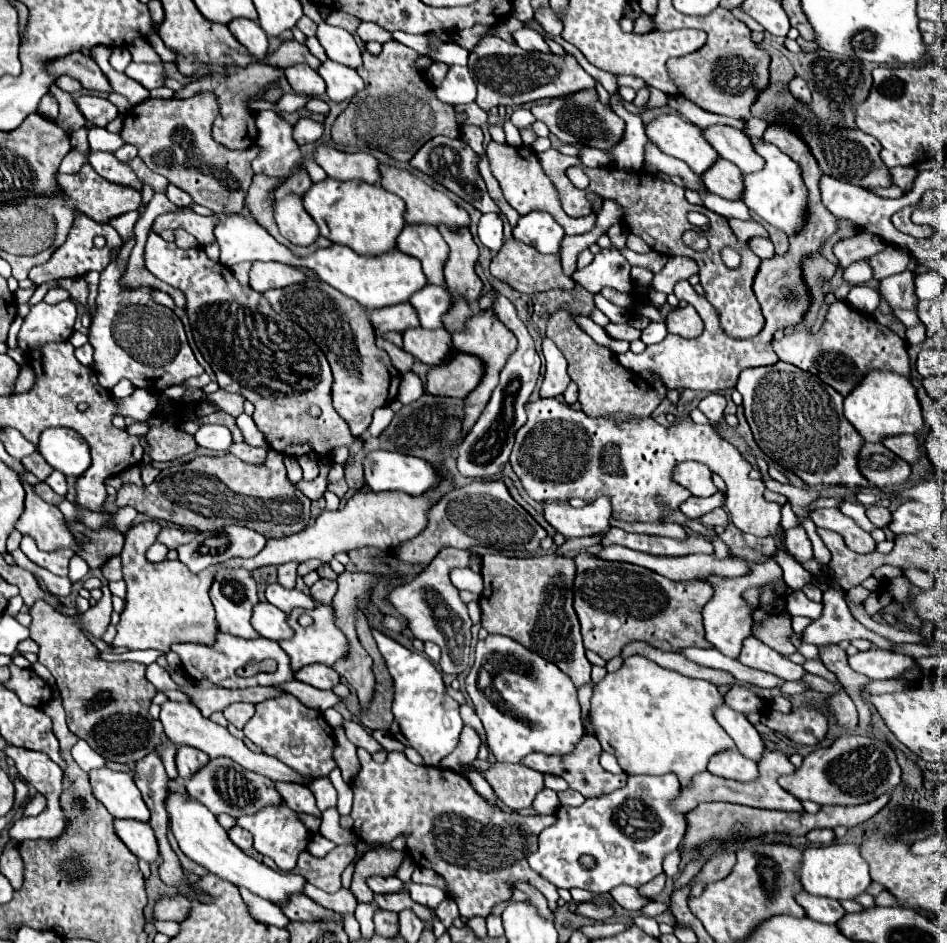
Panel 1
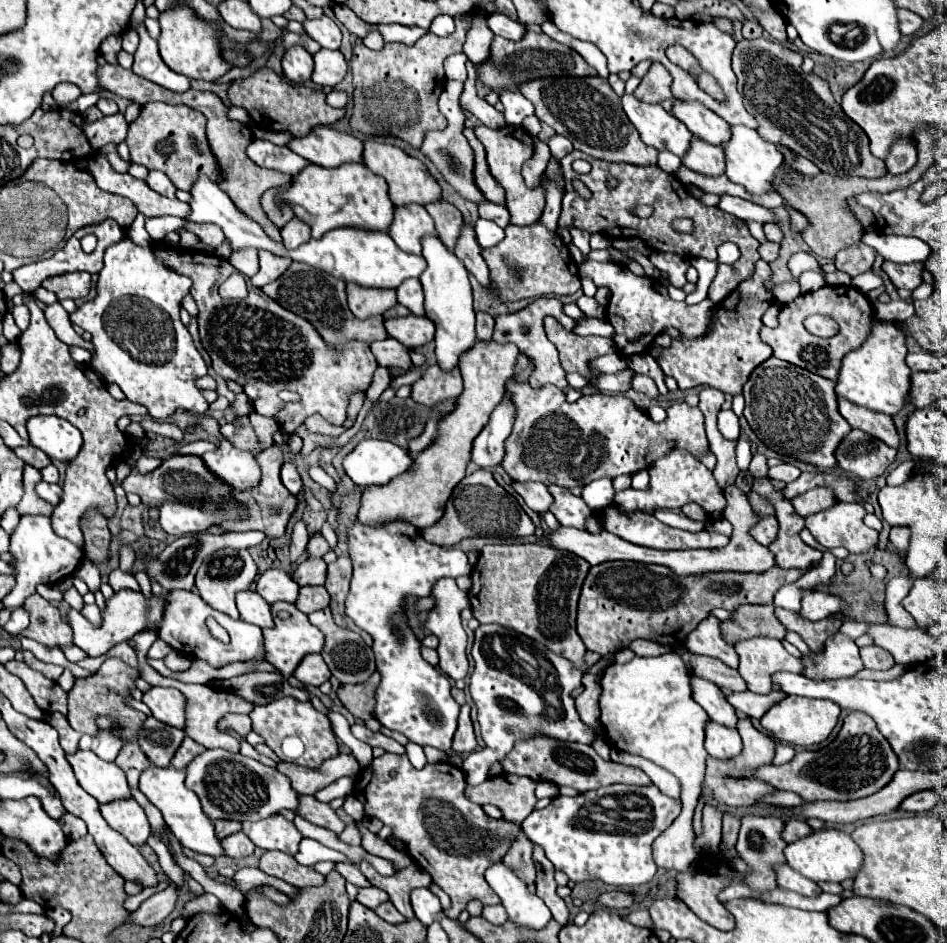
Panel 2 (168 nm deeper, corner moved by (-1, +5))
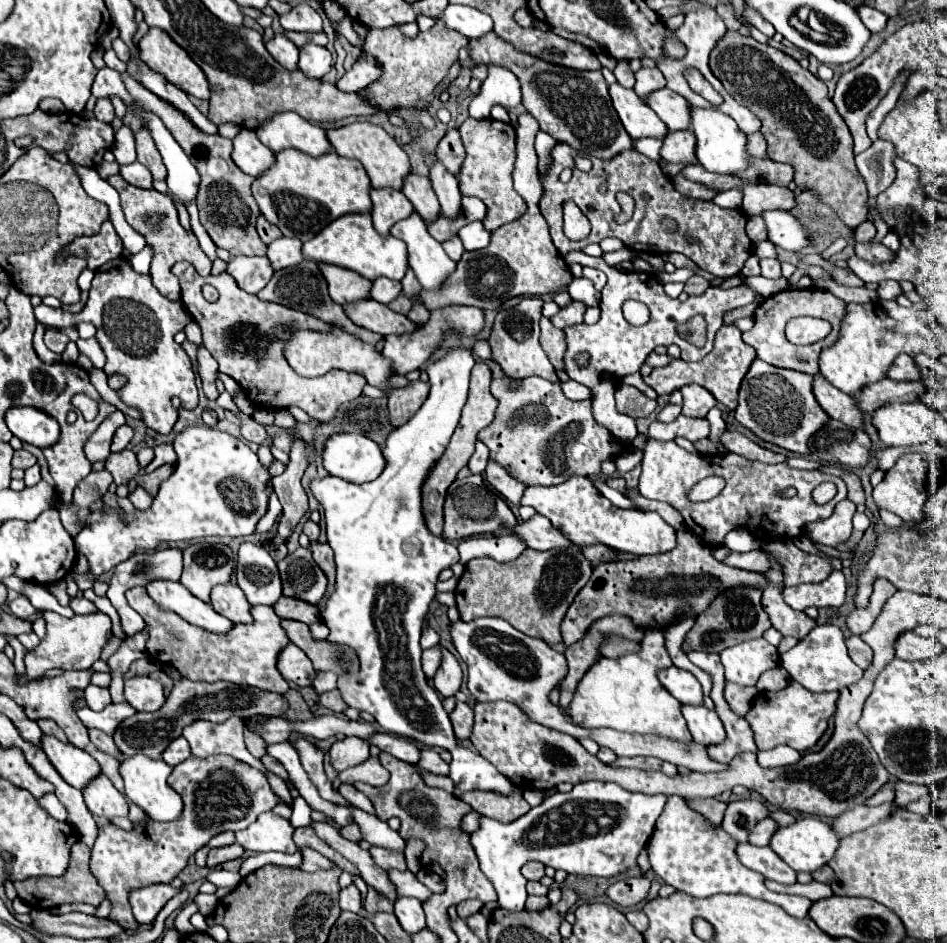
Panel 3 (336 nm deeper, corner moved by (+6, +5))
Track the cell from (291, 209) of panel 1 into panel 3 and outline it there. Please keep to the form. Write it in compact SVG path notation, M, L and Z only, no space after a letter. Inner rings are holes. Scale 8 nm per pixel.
M280 237L280 239L272 241L272 245L268 245L266 257L274 271L298 265L304 261L302 243L296 241L296 237Z

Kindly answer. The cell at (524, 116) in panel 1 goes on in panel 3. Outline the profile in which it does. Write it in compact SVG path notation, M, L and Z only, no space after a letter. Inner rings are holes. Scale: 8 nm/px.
M494 63L488 65L488 77L482 83L480 95L476 95L470 103L470 117L490 117L492 105L502 105L506 109L516 109L520 105L518 77L512 71Z

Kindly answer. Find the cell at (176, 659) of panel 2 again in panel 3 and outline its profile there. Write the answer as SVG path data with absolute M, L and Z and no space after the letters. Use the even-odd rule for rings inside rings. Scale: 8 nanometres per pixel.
M186 677L174 683L174 689L160 711L154 713L136 713L130 717L130 721L124 721L112 735L116 747L126 757L132 755L146 755L152 759L158 759L162 751L182 735L182 729L198 719L210 721L210 723L224 723L230 717L242 717L250 719L252 715L282 715L288 709L288 703L278 693L260 693L260 689L244 687L244 685L232 685L228 681L216 681L212 685L202 681L188 681Z

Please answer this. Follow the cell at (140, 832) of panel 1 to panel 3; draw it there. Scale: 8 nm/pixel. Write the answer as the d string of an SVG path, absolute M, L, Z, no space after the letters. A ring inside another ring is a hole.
M98 775L94 777L84 789L84 801L92 815L102 817L102 819L112 819L112 817L126 817L128 815L128 803L126 797L108 781L108 777Z

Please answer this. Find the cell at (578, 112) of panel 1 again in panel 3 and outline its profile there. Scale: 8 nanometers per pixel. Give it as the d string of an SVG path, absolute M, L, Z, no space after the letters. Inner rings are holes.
M486 33L480 39L470 39L470 57L476 63L498 63L504 65L506 69L510 69L522 85L522 105L526 107L526 111L530 111L538 123L540 129L546 131L548 135L552 135L556 141L568 143L572 145L576 151L584 153L584 155L596 155L600 159L612 159L614 155L618 155L624 149L632 147L632 139L628 137L628 133L624 131L624 127L620 125L620 119L610 103L610 95L608 95L608 85L606 79L600 71L576 71L576 69L568 69L568 67L560 67L554 63L548 63L544 59L538 59L530 53L518 51L516 47L512 47L512 43L508 43L502 37L496 37L496 33Z

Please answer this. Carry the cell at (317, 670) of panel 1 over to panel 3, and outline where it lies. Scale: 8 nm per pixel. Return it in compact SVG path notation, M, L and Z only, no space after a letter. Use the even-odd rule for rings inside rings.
M288 643L280 651L276 667L278 667L278 671L282 673L282 677L286 681L292 681L298 687L308 687L312 683L312 671L314 671L314 667L308 661L306 653L302 649L298 649L296 645L292 645L292 643Z

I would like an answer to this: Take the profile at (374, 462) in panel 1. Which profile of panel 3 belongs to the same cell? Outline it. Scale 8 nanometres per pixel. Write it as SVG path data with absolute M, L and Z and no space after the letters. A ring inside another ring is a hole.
M334 433L324 445L322 465L330 475L358 483L376 479L384 469L384 457L380 447L364 435Z

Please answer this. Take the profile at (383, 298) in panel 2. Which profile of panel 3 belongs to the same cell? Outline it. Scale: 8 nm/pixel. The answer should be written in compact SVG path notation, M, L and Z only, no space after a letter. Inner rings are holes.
M324 263L316 265L322 271L324 279L328 281L328 293L332 301L336 301L338 305L352 303L356 299L368 299L368 289L372 285L368 279L336 265L324 265Z

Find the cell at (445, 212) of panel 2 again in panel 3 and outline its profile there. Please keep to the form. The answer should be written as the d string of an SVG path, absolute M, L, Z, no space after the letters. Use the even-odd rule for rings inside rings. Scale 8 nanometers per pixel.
M408 173L404 179L404 185L402 185L402 191L426 223L434 221L434 217L438 217L440 203L436 201L436 195L434 195L434 189L432 189L428 177L418 175L418 173Z

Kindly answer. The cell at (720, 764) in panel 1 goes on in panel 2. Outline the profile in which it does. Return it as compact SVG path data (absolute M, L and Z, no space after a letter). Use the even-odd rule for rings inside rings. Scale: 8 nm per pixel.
M709 721L705 735L705 749L715 759L735 759L743 751L741 737L735 729L727 729L715 721Z

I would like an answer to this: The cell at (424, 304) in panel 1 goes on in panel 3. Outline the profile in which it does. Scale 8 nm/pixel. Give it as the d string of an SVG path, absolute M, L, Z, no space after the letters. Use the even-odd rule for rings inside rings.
M376 277L372 281L372 289L370 289L370 299L378 301L378 303L390 303L392 299L398 297L398 293L402 291L402 285L398 281L392 281L388 277Z

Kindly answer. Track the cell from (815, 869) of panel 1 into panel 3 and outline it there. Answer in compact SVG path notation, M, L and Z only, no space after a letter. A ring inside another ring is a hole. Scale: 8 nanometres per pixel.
M802 817L796 819L792 825L778 827L770 839L770 849L774 849L774 853L780 855L794 871L814 873L816 869L826 865L828 859L832 859L838 849L838 837L836 833L832 833L832 827L818 817Z

